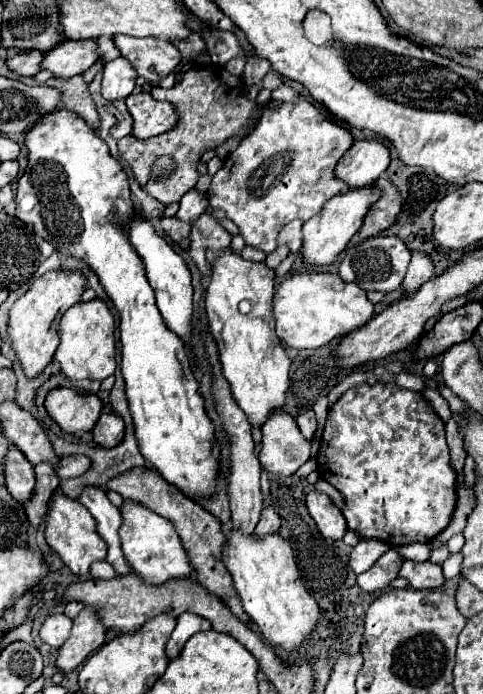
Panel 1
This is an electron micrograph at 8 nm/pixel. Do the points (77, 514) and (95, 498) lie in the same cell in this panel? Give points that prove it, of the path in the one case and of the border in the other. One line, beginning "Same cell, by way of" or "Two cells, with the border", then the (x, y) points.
Two cells, with the border (77, 499), (92, 513), (92, 517), (97, 521), (98, 533), (107, 543), (106, 560)

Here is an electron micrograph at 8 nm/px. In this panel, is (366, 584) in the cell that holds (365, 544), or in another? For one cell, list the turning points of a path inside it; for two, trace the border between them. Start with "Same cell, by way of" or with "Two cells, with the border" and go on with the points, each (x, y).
Two cells, with the border (357, 576), (364, 573), (364, 571), (368, 571), (392, 547)

